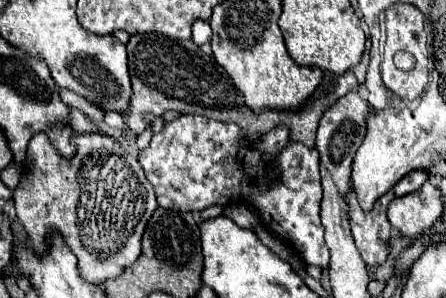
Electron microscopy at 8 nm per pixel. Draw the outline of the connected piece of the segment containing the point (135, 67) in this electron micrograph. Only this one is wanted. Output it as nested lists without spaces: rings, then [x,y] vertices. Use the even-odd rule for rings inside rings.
[[[156,33],[134,35],[126,43],[126,49],[132,79],[132,97],[128,109],[124,111],[124,119],[134,135],[140,135],[144,129],[148,129],[154,117],[160,117],[164,111],[172,109],[178,113],[202,115],[216,121],[234,121],[236,125],[240,125],[242,131],[246,131],[248,137],[264,135],[276,125],[286,125],[292,133],[292,141],[300,141],[312,147],[320,115],[340,95],[346,95],[348,91],[358,91],[358,83],[352,71],[346,71],[346,75],[340,77],[330,71],[324,71],[320,85],[300,109],[264,109],[260,113],[254,113],[244,103],[242,93],[232,85],[228,73],[212,59],[212,55],[206,55],[192,39],[180,41]]]

